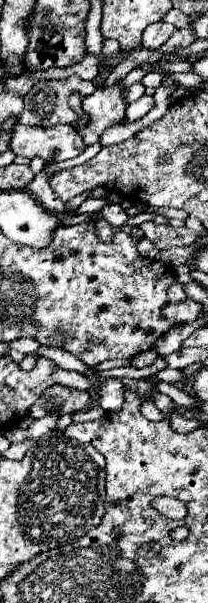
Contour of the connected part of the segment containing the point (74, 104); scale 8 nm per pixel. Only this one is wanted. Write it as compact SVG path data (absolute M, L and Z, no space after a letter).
M78 93L70 95L70 107L74 109L74 112L80 117L78 123L73 123L74 127L84 127L88 124L89 116L82 110L82 96Z

